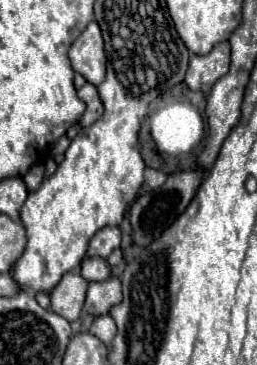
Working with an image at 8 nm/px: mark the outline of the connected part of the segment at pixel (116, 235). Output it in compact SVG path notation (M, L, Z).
M104 227L100 229L86 251L86 257L102 257L108 259L108 255L120 245L120 229L118 227Z

